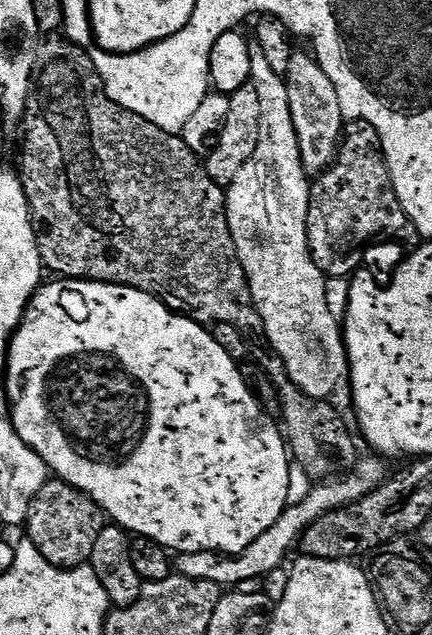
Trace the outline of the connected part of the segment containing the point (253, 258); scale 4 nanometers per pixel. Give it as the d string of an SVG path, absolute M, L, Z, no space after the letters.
M251 42L249 60L249 85L257 88L257 96L261 96L261 140L257 140L257 152L253 152L249 164L245 164L245 168L237 172L237 180L226 187L229 228L233 244L237 248L237 256L241 260L241 268L245 268L253 304L265 324L269 344L277 352L277 356L281 356L285 372L289 372L289 380L293 380L293 384L297 384L297 388L301 388L305 396L331 400L342 386L344 389L348 385L351 365L347 359L347 346L343 343L340 319L329 312L329 304L325 301L327 278L321 268L317 268L307 243L307 217L312 183L301 160L297 128L293 128L293 112L289 112L289 92L285 79L277 76L273 68L269 68L259 42Z

